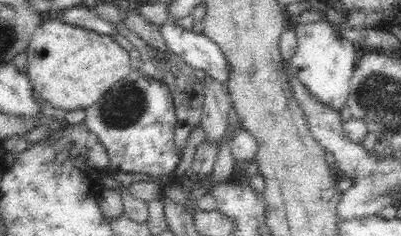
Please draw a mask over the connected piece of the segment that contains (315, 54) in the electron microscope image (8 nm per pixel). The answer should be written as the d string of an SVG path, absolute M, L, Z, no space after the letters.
M328 19L307 24L298 23L294 30L298 42L289 61L290 70L318 101L334 109L342 109L349 95L349 82L358 58L356 46L341 36Z

